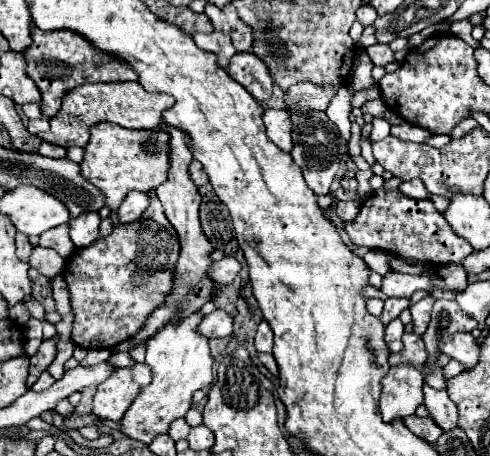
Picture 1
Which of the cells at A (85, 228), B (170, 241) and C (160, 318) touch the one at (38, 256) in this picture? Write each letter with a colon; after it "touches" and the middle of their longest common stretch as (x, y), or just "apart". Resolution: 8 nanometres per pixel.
A: apart
B: touches (64, 266)
C: apart

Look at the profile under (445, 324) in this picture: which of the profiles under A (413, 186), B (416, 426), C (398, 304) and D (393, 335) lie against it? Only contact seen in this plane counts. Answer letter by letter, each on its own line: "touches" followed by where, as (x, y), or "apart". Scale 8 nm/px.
A: apart
B: apart
C: apart
D: apart

